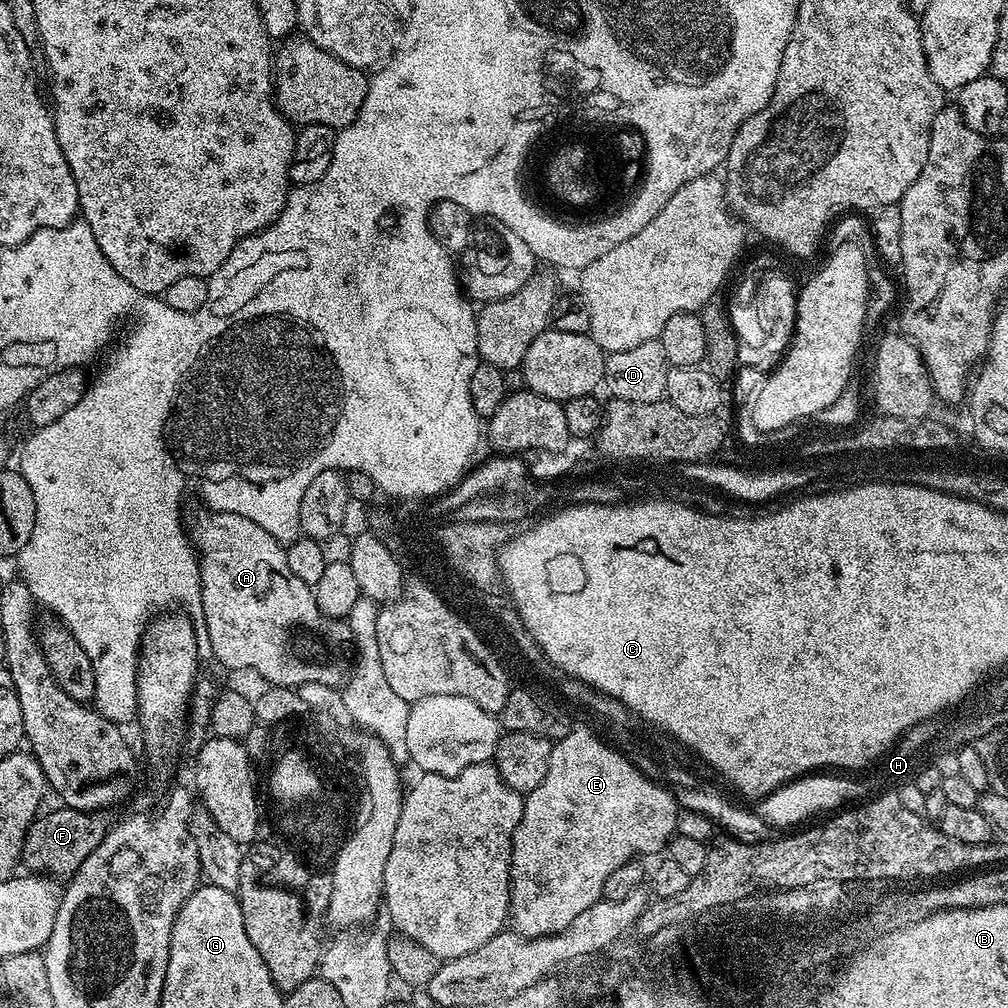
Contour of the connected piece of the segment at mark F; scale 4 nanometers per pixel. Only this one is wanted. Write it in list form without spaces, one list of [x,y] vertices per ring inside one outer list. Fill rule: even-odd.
[[[59,806],[60,808],[41,813],[31,826],[27,829],[24,836],[23,850],[21,852],[21,863],[34,874],[51,876],[54,874],[61,880],[71,879],[78,866],[90,856],[105,834],[111,828],[112,818],[104,810],[85,810]]]

